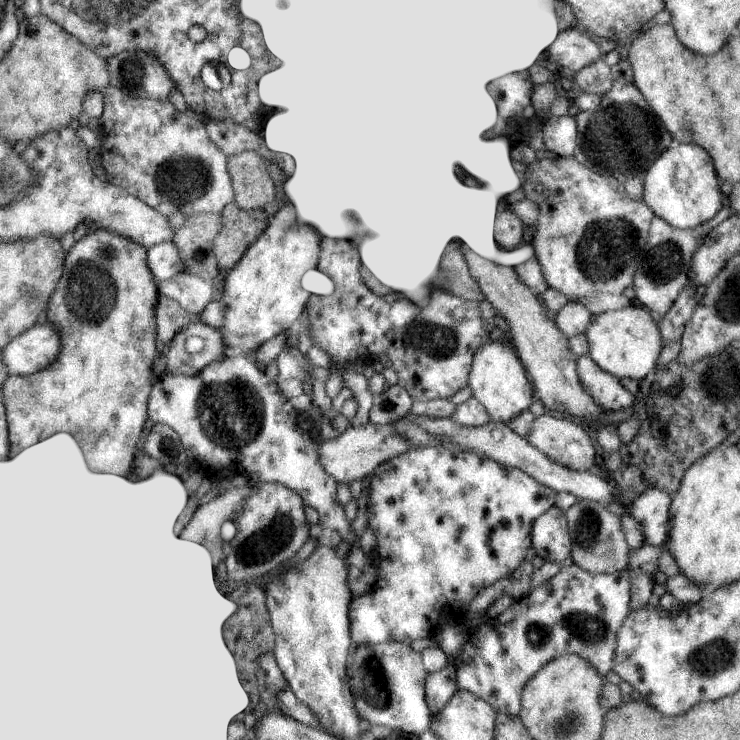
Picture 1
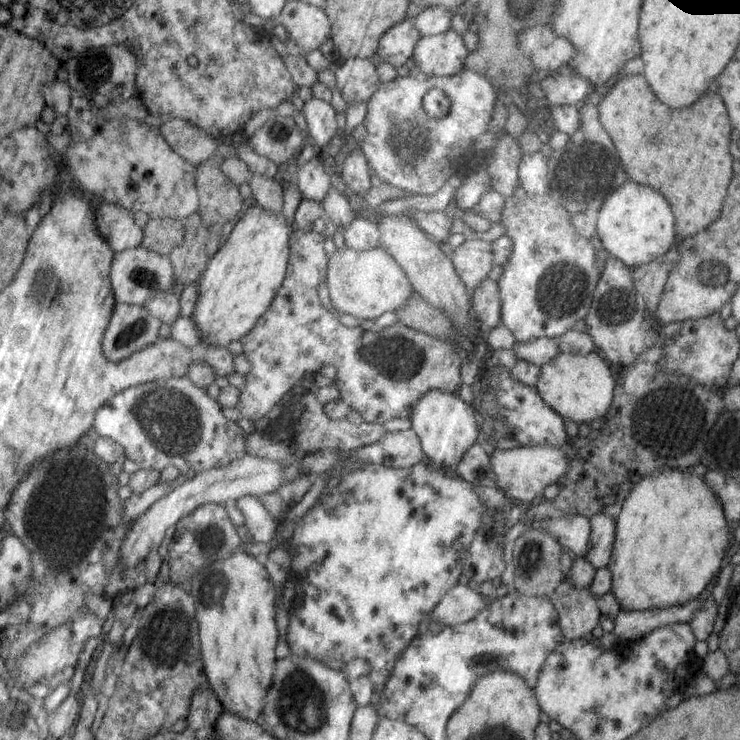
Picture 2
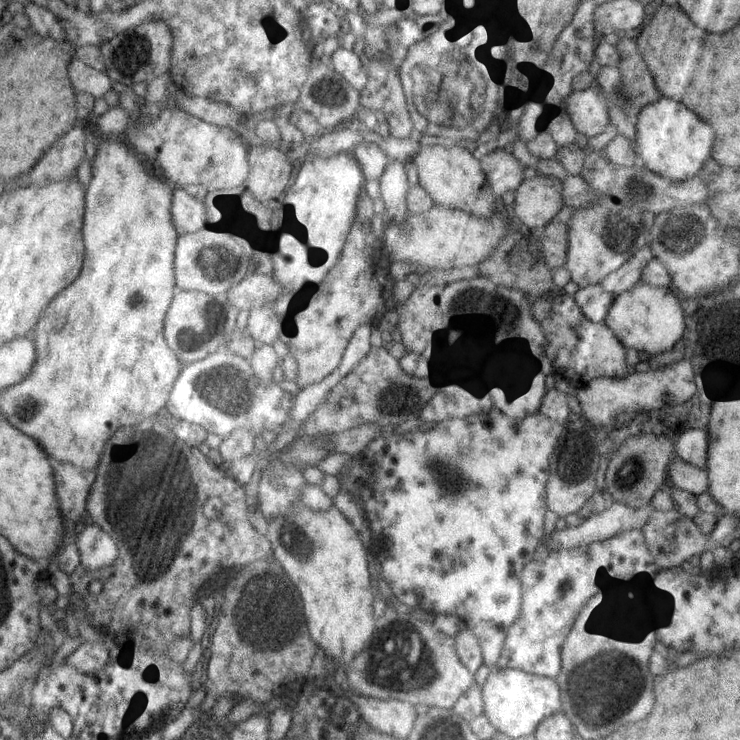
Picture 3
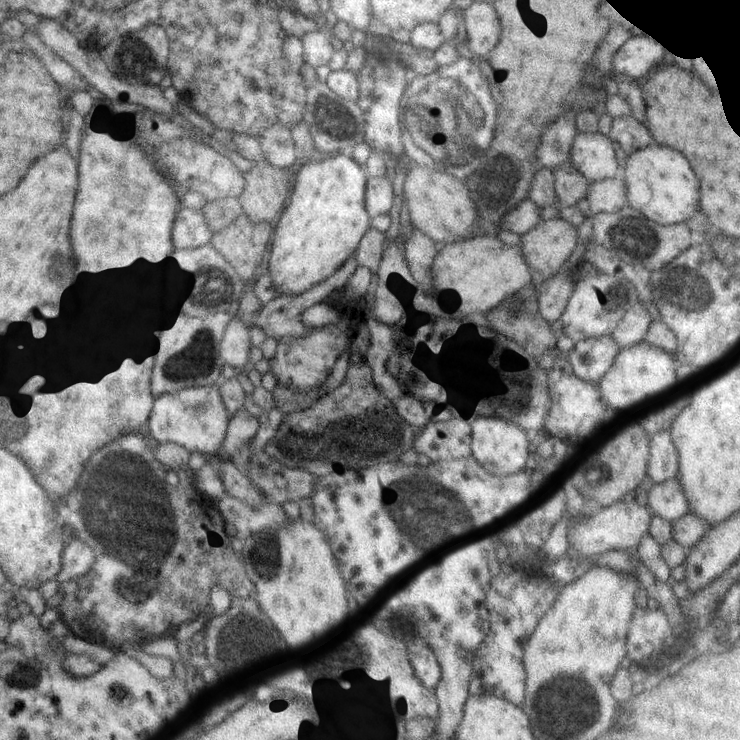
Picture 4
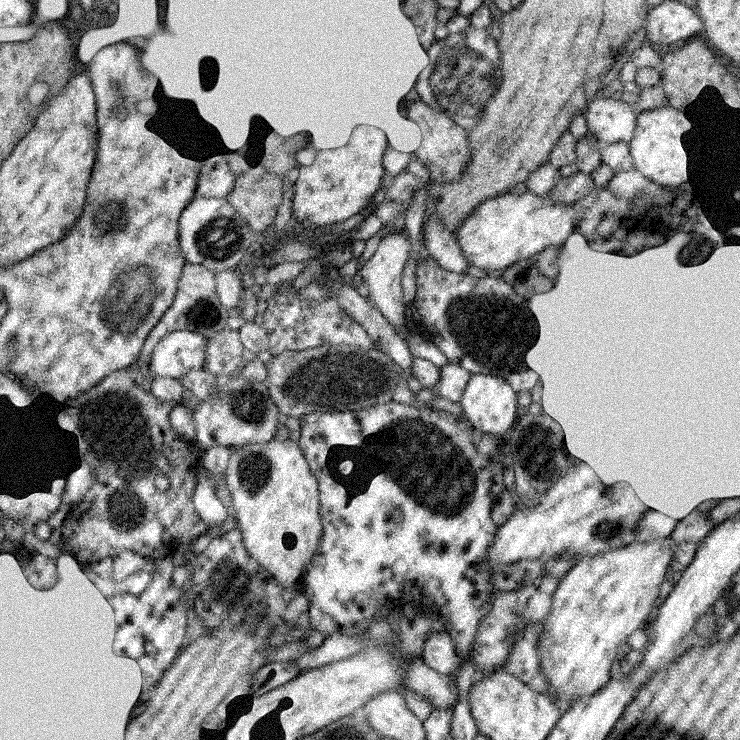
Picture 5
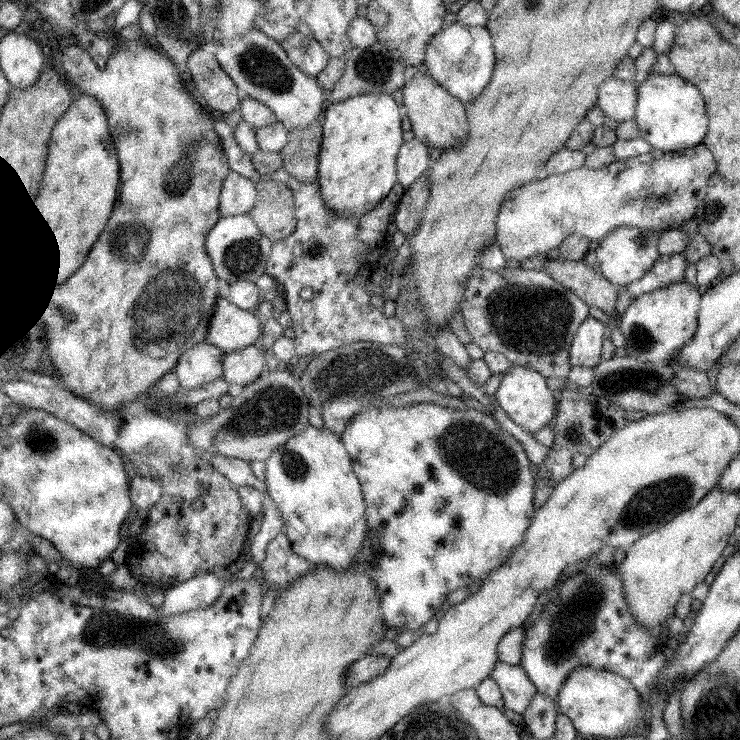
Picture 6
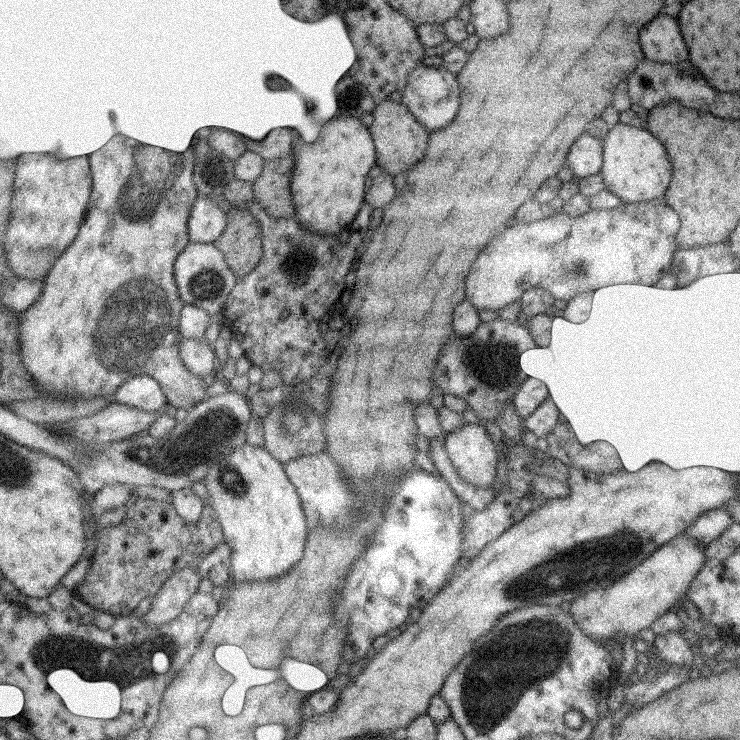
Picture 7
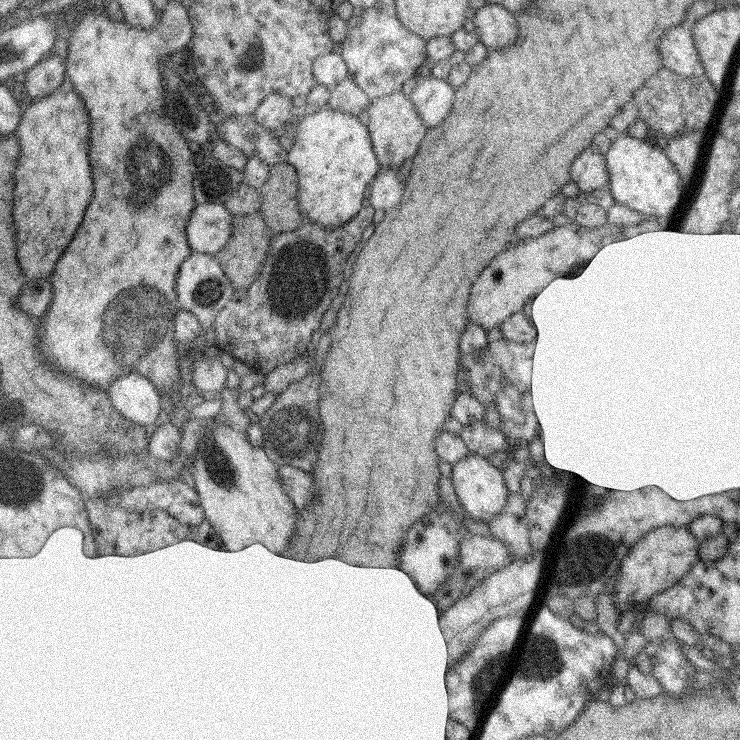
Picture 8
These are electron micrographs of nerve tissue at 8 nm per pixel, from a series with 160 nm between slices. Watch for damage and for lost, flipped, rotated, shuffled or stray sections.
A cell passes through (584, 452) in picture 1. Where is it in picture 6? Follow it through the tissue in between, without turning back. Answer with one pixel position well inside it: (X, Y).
(725, 308)

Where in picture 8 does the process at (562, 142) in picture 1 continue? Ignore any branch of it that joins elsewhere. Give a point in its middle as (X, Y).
(589, 174)

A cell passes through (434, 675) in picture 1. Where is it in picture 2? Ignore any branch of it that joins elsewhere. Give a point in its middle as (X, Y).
(364, 719)

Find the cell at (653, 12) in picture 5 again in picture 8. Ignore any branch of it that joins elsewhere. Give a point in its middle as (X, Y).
(680, 58)

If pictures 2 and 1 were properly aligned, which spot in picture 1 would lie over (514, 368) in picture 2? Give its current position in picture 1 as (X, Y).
(563, 335)

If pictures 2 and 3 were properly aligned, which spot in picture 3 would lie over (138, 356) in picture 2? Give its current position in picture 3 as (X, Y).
(206, 337)

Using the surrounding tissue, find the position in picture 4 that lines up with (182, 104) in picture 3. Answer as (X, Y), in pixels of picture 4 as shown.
(178, 120)

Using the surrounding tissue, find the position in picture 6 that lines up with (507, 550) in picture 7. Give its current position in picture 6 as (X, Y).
(563, 502)

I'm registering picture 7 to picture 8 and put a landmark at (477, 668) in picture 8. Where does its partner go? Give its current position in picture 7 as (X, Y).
(469, 654)

